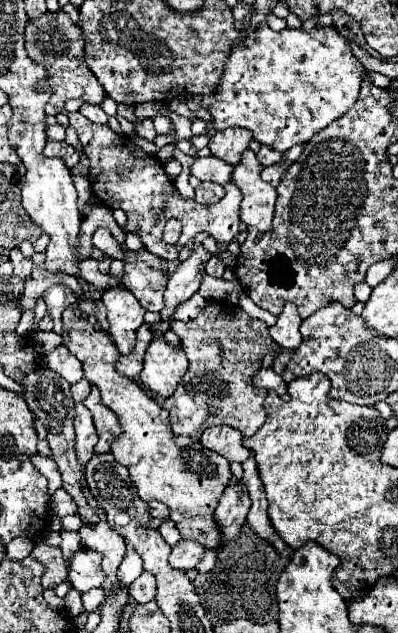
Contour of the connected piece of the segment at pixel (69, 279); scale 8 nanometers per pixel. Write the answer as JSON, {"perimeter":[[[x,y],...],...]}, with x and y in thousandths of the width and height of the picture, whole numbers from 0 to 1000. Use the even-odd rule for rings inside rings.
{"perimeter":[[[113,398],[103,401],[83,401],[83,430],[68,436],[63,445],[63,461],[53,471],[53,487],[58,490],[78,490],[88,487],[88,477],[98,468],[108,468],[108,461],[133,452],[133,449],[153,447],[176,453],[188,464],[204,458],[198,442],[183,434],[168,433],[128,433],[113,423]]]}

